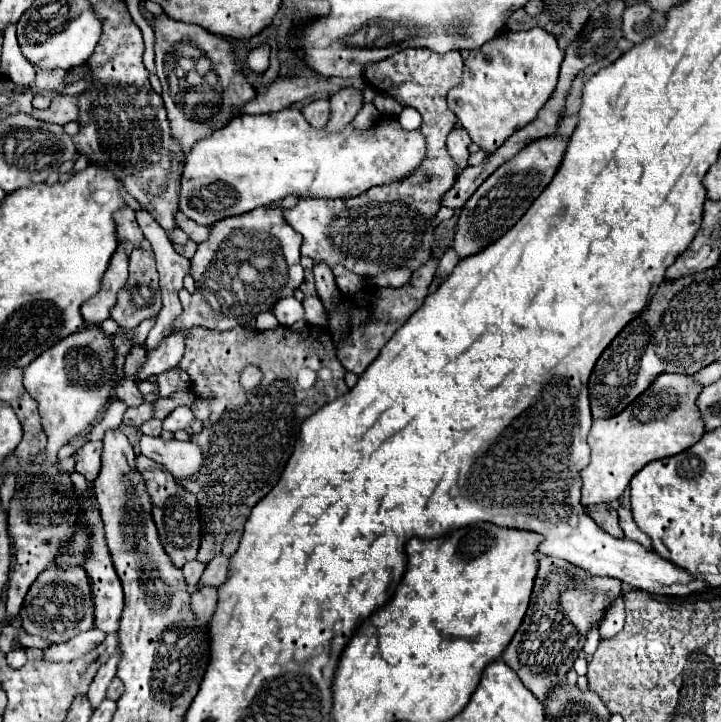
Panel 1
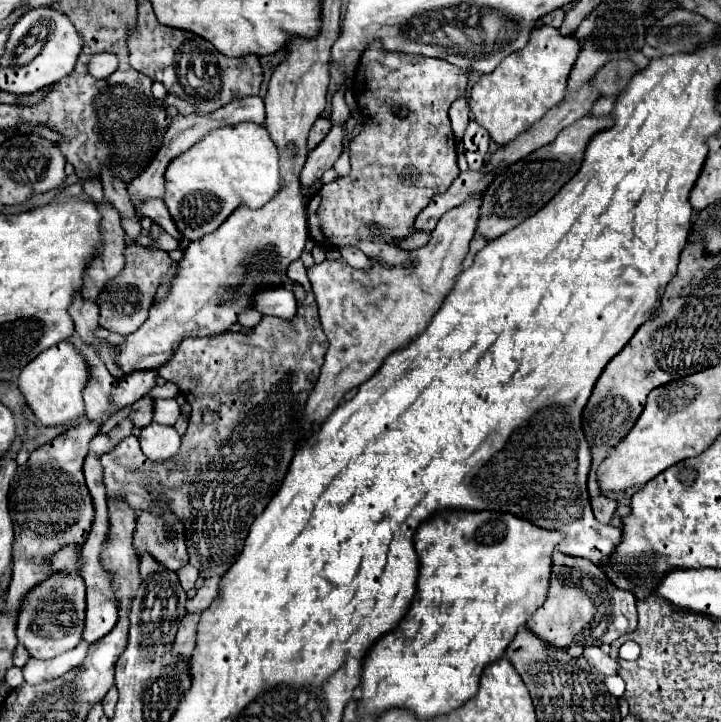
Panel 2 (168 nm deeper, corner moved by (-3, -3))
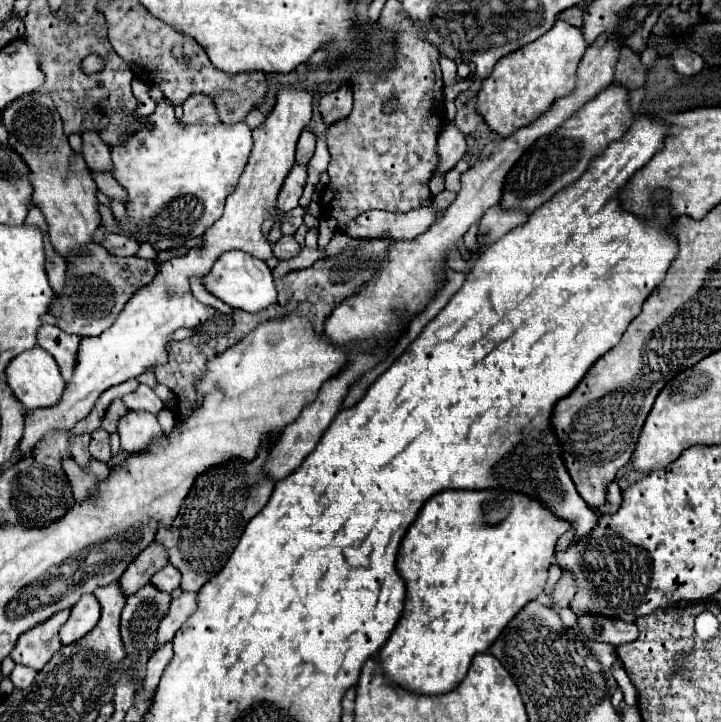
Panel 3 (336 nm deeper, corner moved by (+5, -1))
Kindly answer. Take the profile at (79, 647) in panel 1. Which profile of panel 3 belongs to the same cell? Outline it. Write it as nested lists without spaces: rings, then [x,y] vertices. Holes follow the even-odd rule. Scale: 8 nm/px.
[[[17,664],[15,670],[11,672],[11,680],[15,684],[15,688],[27,688],[37,676],[37,670],[29,668],[29,666],[23,666],[23,664]]]

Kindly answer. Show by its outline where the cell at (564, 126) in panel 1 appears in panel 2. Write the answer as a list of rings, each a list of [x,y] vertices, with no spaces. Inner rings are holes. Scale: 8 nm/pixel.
[[[603,96],[603,98],[599,98],[599,100],[595,102],[591,114],[593,114],[593,116],[605,116],[605,114],[611,114],[615,102],[617,102],[617,96],[615,96],[615,98],[613,98],[613,96]]]

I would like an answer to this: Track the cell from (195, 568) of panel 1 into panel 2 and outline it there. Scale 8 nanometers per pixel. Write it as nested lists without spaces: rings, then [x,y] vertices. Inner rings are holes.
[[[187,564],[187,566],[179,568],[177,576],[179,576],[181,588],[187,592],[187,590],[191,590],[191,588],[195,586],[195,580],[199,578],[199,572],[197,572],[197,568],[193,568],[193,566],[189,566],[189,564]]]

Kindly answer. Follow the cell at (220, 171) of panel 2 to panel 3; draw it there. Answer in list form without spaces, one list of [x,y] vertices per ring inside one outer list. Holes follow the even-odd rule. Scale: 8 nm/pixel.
[[[165,98],[157,102],[155,112],[147,118],[149,128],[143,130],[143,134],[135,134],[127,146],[119,146],[119,150],[111,150],[113,160],[113,178],[127,190],[129,204],[127,212],[137,222],[135,226],[123,226],[129,236],[133,236],[139,242],[149,240],[157,244],[159,250],[169,248],[171,244],[181,244],[191,238],[199,238],[213,222],[217,222],[223,216],[225,198],[235,190],[239,184],[239,178],[247,166],[249,154],[253,148],[252,130],[247,124],[193,124],[193,126],[179,126],[175,118],[175,108]]]

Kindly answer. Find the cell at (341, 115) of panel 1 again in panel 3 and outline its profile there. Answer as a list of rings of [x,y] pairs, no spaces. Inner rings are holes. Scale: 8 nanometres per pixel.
[[[297,164],[289,172],[289,176],[283,182],[283,188],[279,192],[279,210],[289,212],[299,204],[299,198],[301,198],[303,188],[305,188],[305,180],[307,180],[307,166]]]

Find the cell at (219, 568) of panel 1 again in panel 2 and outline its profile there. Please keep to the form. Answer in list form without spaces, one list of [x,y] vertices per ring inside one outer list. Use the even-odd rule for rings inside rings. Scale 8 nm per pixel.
[[[219,576],[207,578],[203,582],[203,586],[197,590],[197,594],[191,600],[187,600],[187,614],[203,612],[205,608],[209,608],[217,596],[217,584],[219,584]]]

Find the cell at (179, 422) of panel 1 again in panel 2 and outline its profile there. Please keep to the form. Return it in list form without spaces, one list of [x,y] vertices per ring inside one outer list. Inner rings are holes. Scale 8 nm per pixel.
[[[155,398],[155,412],[153,412],[155,422],[173,426],[175,420],[179,418],[179,414],[181,414],[181,410],[173,398]]]

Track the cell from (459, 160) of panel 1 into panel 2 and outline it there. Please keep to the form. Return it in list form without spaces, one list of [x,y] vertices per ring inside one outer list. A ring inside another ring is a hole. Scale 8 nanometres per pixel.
[[[459,96],[449,110],[449,118],[451,118],[451,126],[453,126],[453,134],[457,138],[463,138],[463,132],[467,128],[469,122],[469,110],[467,110],[467,98]]]

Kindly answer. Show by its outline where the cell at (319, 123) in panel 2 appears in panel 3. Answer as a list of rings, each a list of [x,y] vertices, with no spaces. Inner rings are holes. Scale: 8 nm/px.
[[[303,130],[297,142],[297,164],[307,164],[315,152],[315,132]]]

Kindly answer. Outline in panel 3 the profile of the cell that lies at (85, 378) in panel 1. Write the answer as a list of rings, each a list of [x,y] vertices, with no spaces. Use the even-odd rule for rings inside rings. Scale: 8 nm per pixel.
[[[39,346],[35,350],[27,350],[27,354],[19,354],[19,358],[15,358],[15,362],[9,362],[5,378],[7,378],[7,386],[11,388],[13,396],[27,410],[55,406],[55,404],[61,402],[61,396],[65,392],[65,382],[61,378],[61,372],[59,372],[59,366],[57,366],[55,358]]]

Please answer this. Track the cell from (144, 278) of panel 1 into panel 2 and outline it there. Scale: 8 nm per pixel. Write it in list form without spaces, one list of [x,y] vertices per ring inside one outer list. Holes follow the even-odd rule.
[[[129,244],[125,248],[125,268],[119,272],[119,276],[111,278],[103,292],[97,296],[97,306],[99,306],[99,326],[117,332],[117,334],[131,334],[135,328],[143,324],[147,318],[147,310],[151,302],[155,300],[155,292],[163,280],[163,276],[169,272],[173,260],[169,258],[167,252],[159,250],[147,250],[137,244]]]

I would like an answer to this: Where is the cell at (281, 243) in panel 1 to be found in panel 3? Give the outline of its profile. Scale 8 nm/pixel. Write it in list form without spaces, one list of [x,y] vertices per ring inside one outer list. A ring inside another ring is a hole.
[[[281,86],[275,96],[273,110],[265,116],[263,124],[253,130],[253,152],[245,174],[241,176],[239,186],[227,198],[225,214],[205,230],[201,236],[201,246],[189,248],[187,254],[169,258],[159,264],[159,272],[151,284],[139,288],[119,318],[103,334],[85,338],[79,350],[79,364],[75,368],[75,378],[63,394],[59,406],[51,410],[33,410],[27,412],[25,432],[19,442],[21,454],[31,454],[35,442],[51,430],[69,430],[79,418],[85,418],[91,412],[91,406],[97,402],[103,390],[117,386],[129,378],[167,364],[167,342],[179,328],[197,328],[217,314],[213,306],[201,304],[191,292],[191,280],[195,278],[203,284],[203,278],[211,272],[213,264],[229,250],[243,250],[259,260],[273,256],[271,242],[263,234],[263,222],[271,220],[273,224],[283,224],[285,214],[277,210],[279,190],[295,166],[295,146],[301,130],[309,124],[313,114],[313,92],[297,86]]]

